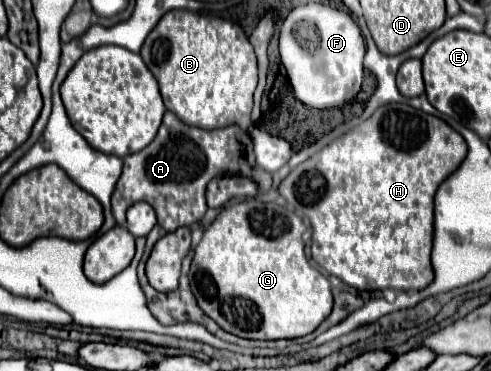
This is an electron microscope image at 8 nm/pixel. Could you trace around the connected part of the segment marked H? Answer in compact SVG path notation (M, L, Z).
M386 104L380 106L368 120L364 120L360 126L352 128L350 132L346 132L344 136L336 138L332 144L328 144L326 148L322 148L314 158L310 158L306 164L296 166L286 180L280 184L278 192L282 194L282 198L292 206L302 210L312 224L312 258L318 266L322 266L330 276L338 276L342 278L348 286L356 288L356 290L386 290L386 288L394 288L394 290L420 290L426 288L432 280L434 280L434 272L432 272L432 262L430 262L430 252L432 252L432 236L434 236L434 194L438 190L438 186L462 164L462 160L468 154L468 146L464 142L464 138L452 128L448 126L444 120L430 116L422 110L416 110L408 104Z

